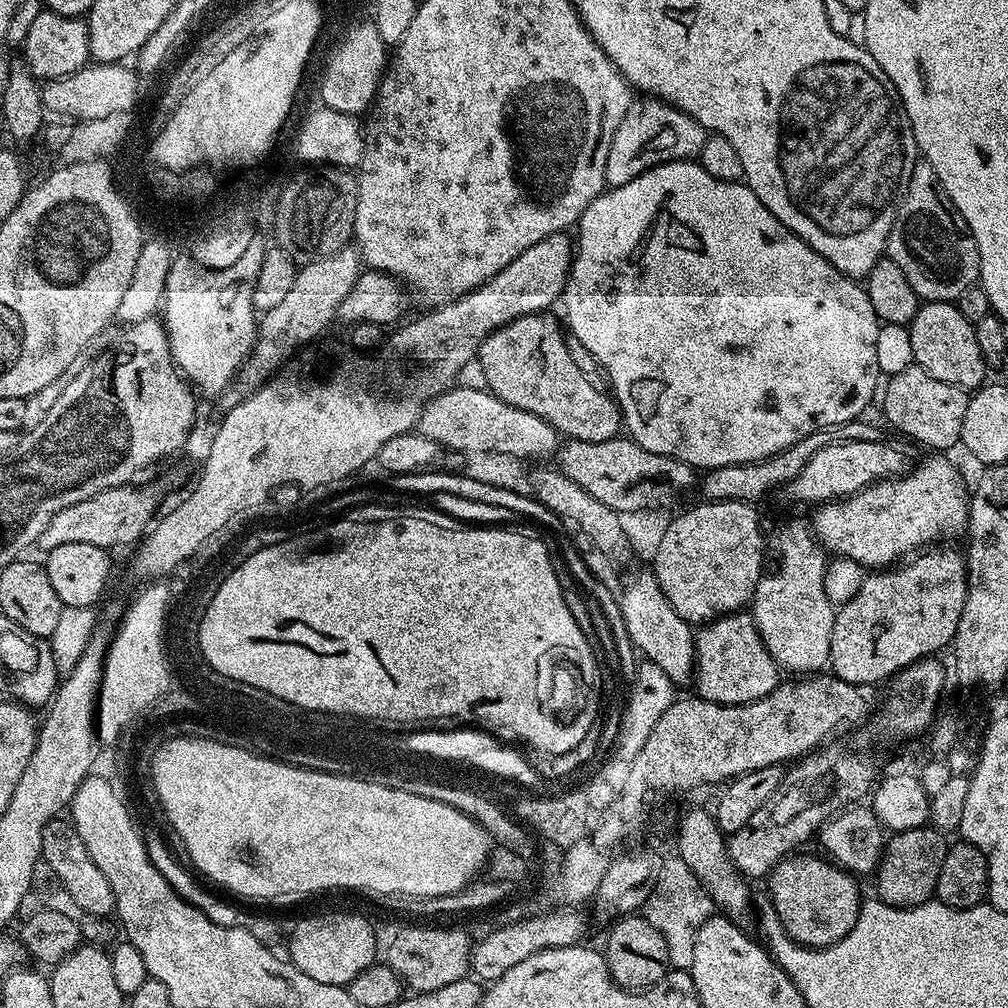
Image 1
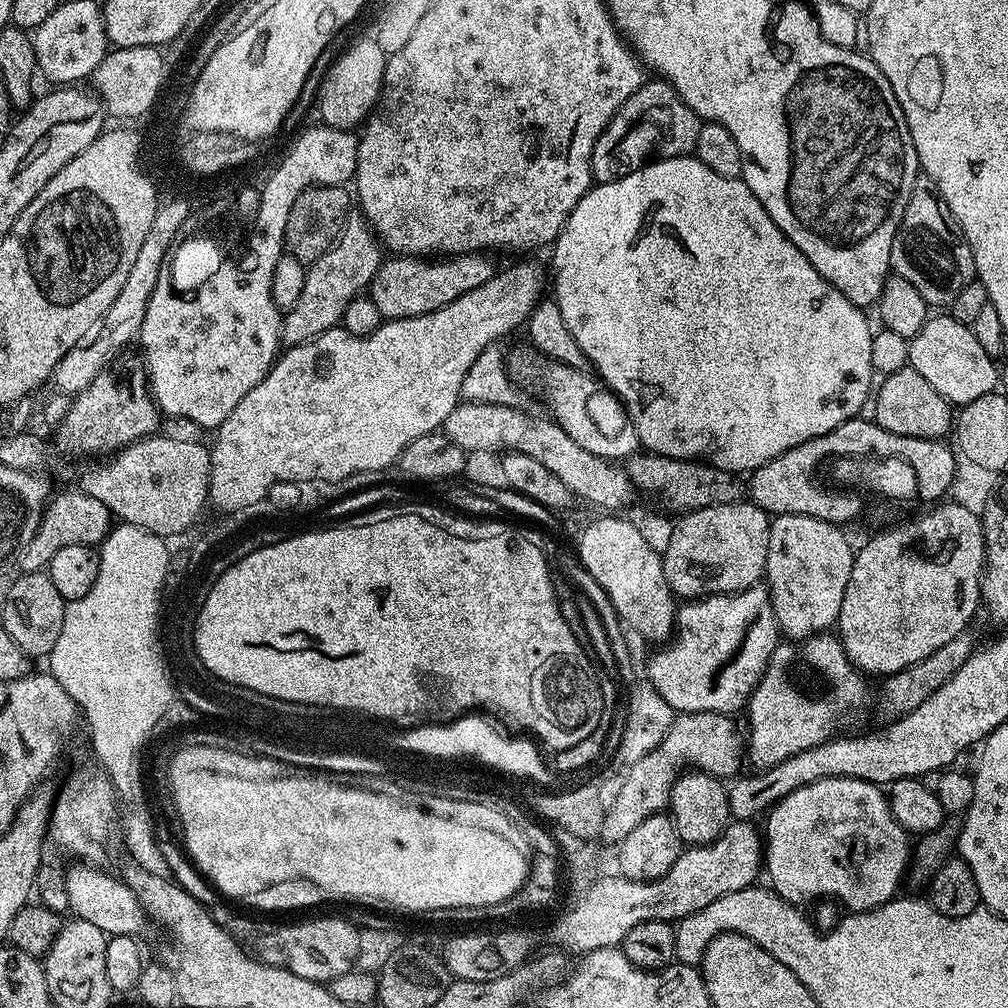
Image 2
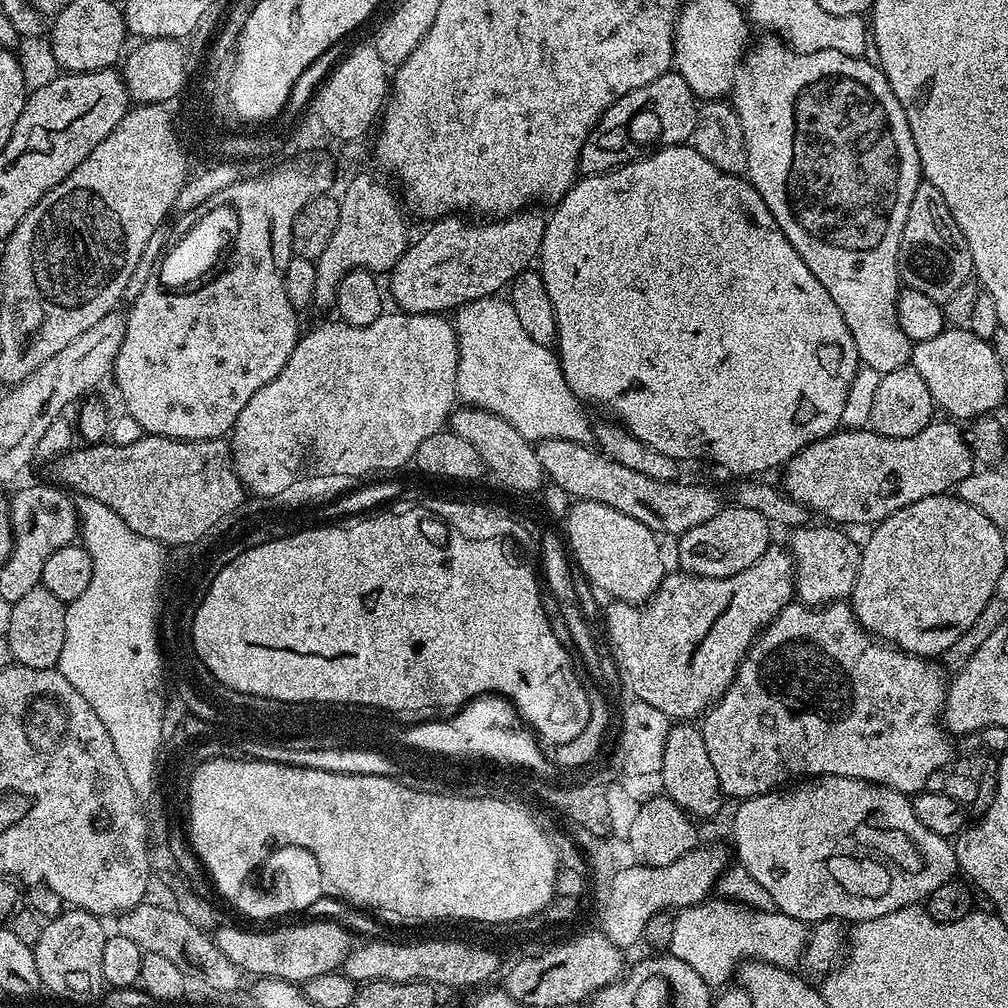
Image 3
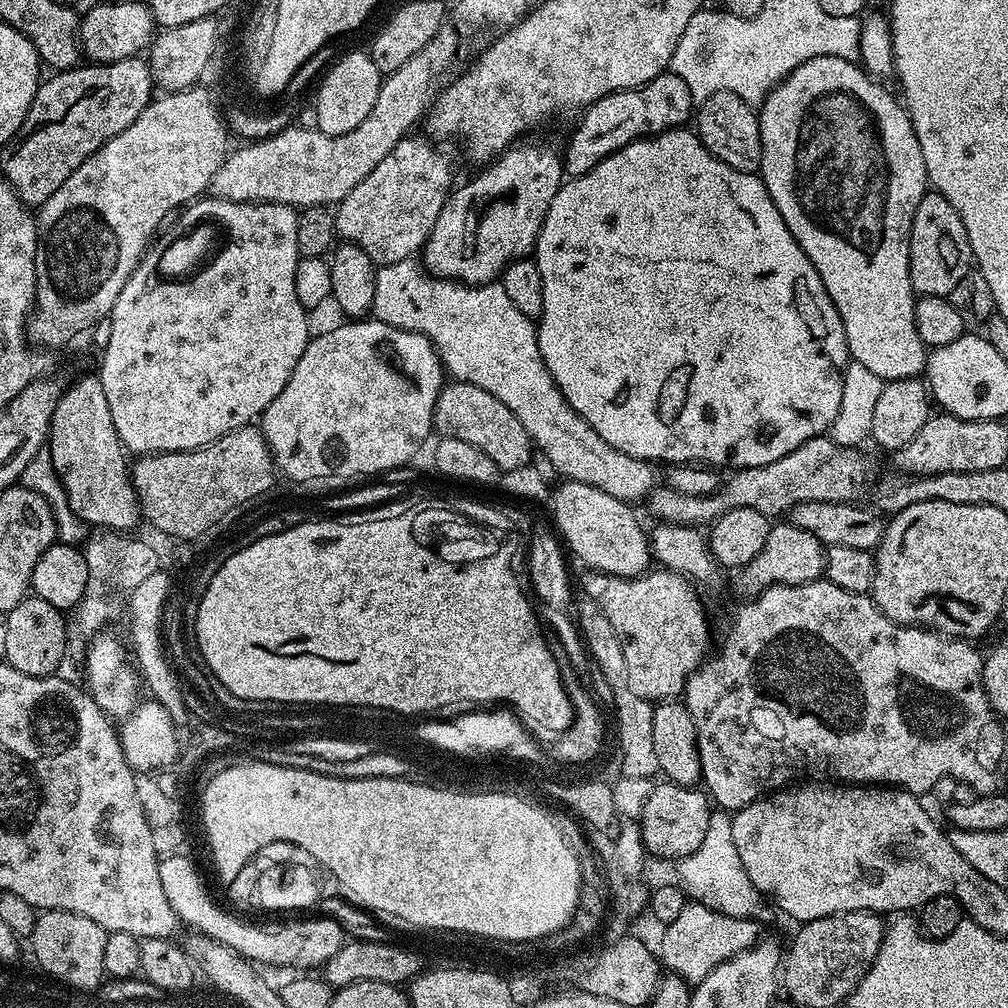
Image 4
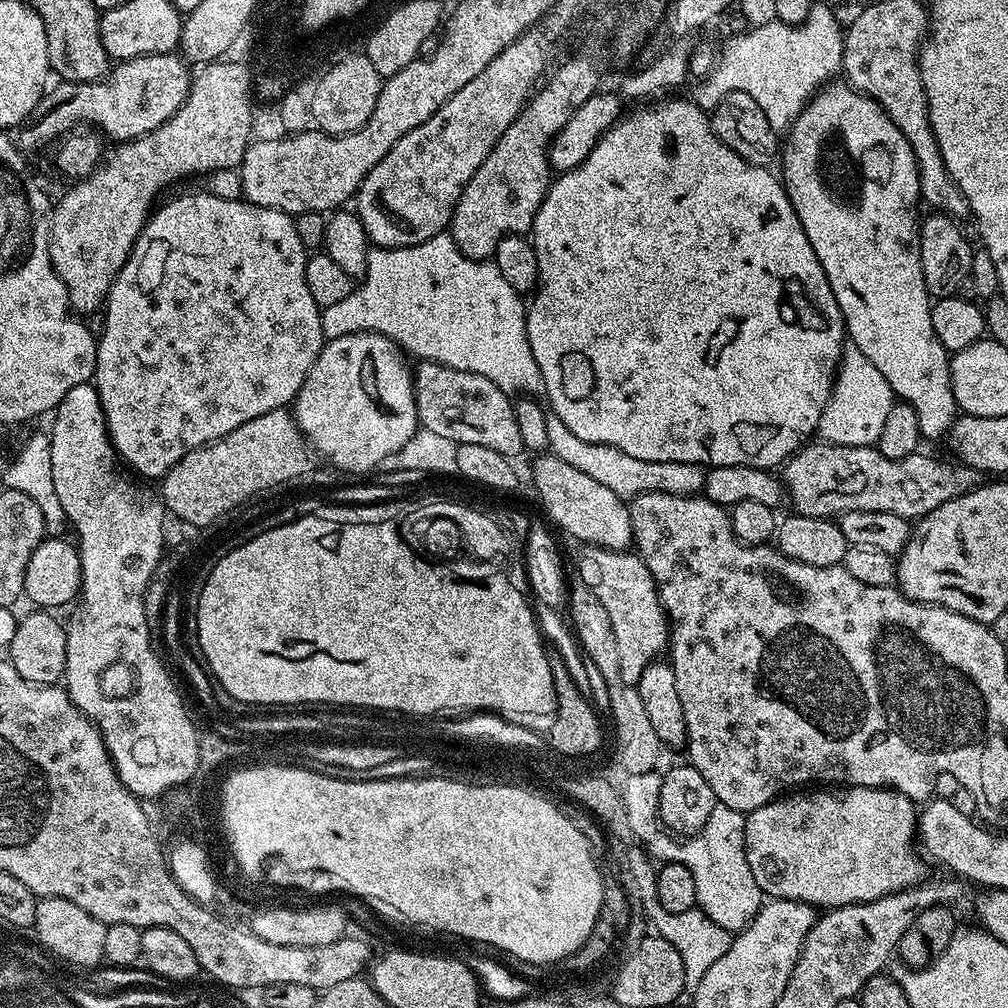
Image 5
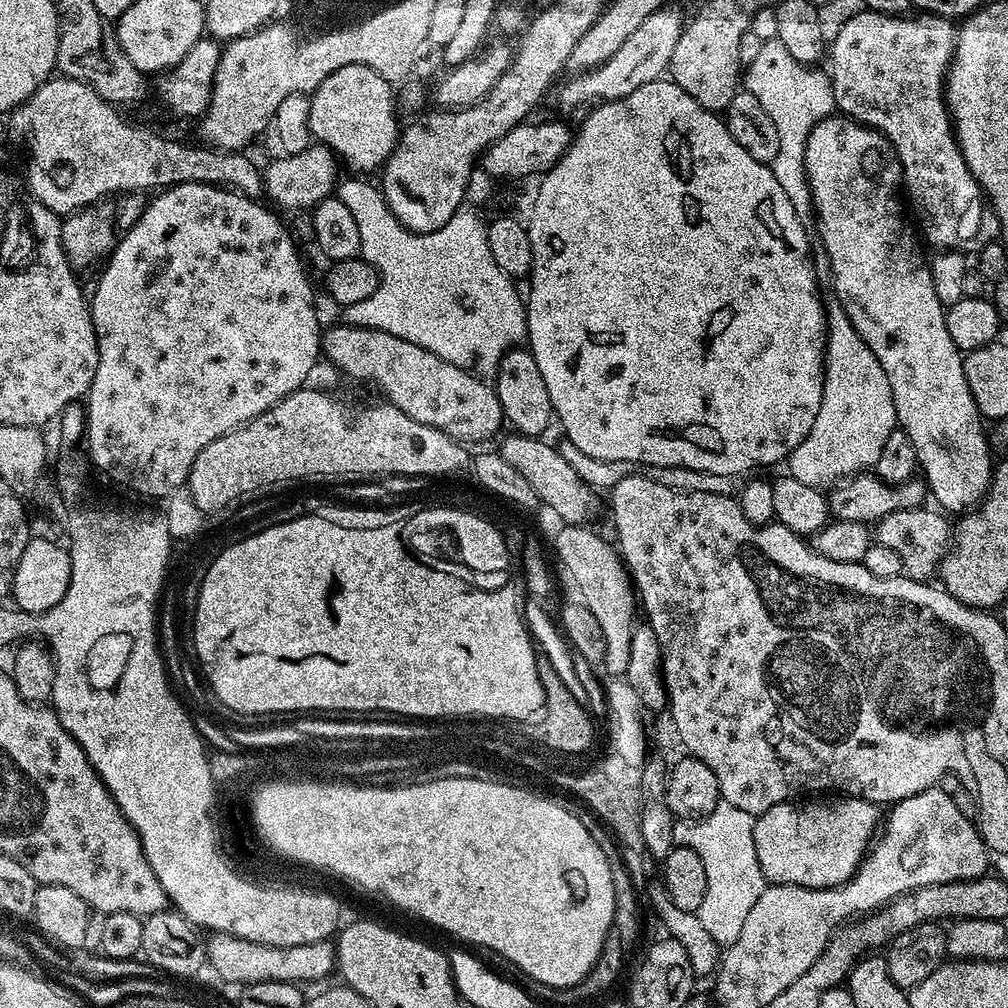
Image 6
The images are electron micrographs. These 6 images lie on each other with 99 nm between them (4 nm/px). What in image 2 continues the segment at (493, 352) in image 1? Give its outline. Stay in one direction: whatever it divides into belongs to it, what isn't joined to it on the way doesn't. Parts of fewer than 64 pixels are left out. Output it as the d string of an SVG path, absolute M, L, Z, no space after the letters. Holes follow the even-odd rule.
M532 346L516 348L512 353L509 351L506 363L513 381L520 386L529 384L537 388L552 411L549 412L551 417L562 426L562 430L566 430L566 434L570 434L570 438L574 438L574 442L578 442L578 446L590 450L590 454L598 454L603 460L624 462L641 451L642 445L634 430L634 422L628 417L628 409L611 395L596 396L597 381L587 371L548 359Z

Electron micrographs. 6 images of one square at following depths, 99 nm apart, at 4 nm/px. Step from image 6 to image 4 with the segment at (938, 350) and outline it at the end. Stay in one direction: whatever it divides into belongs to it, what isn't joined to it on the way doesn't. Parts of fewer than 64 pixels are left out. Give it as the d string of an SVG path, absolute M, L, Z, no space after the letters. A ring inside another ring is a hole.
M823 56L807 60L801 68L796 68L787 78L768 93L759 109L760 133L762 134L762 162L759 175L768 187L772 201L778 206L788 229L800 243L818 270L846 330L849 357L855 363L866 366L870 374L878 374L882 381L916 378L925 371L929 349L918 334L916 325L916 302L910 274L910 240L912 223L918 206L929 191L928 170L922 154L922 146L916 137L916 127L908 117L905 107L883 88L879 79L873 78L859 63L843 60L837 56Z

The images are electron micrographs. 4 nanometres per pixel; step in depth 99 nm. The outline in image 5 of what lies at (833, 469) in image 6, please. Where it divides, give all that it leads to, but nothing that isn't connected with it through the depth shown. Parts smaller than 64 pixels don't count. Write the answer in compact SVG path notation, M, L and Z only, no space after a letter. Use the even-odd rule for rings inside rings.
M848 346L840 357L840 367L836 370L836 381L832 383L832 396L828 400L826 410L820 419L818 436L825 444L845 444L846 446L872 446L879 441L882 426L886 422L886 414L890 414L894 397L890 390L890 382L882 378L880 371L872 365L870 358L862 354L862 350Z

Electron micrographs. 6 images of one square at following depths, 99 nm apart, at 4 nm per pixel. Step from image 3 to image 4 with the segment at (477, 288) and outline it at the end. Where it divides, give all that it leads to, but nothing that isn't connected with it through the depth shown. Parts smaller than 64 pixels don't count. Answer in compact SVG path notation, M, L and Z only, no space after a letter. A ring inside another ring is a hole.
M528 142L513 144L495 162L483 167L473 180L466 181L461 188L459 185L449 195L422 249L422 264L429 273L469 286L491 284L508 265L525 259L535 249L542 222L546 222L546 214L550 210L550 202L554 202L560 185L565 183L566 173L559 151L556 153L548 144L524 143Z

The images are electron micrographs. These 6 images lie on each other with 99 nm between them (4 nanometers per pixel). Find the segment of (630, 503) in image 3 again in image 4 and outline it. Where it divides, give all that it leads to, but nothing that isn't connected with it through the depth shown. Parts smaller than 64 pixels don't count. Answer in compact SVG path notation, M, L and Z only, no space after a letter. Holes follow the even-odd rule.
M827 435L815 436L790 450L790 454L778 458L778 462L733 471L729 475L732 477L723 481L718 492L695 496L667 486L657 486L646 497L646 505L657 516L657 521L708 526L735 508L753 508L766 517L778 518L798 506L798 502L856 502L868 484L868 464L860 451L856 446L836 444Z

